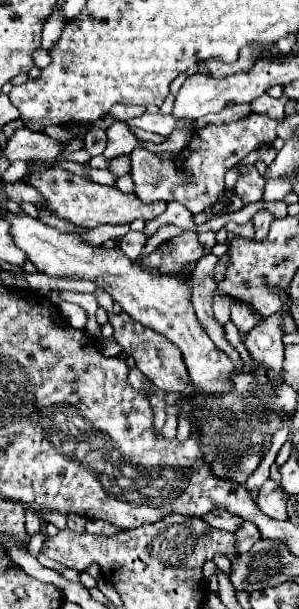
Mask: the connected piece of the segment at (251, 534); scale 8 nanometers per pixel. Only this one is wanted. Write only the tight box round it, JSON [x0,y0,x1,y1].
[234,522,260,554]

